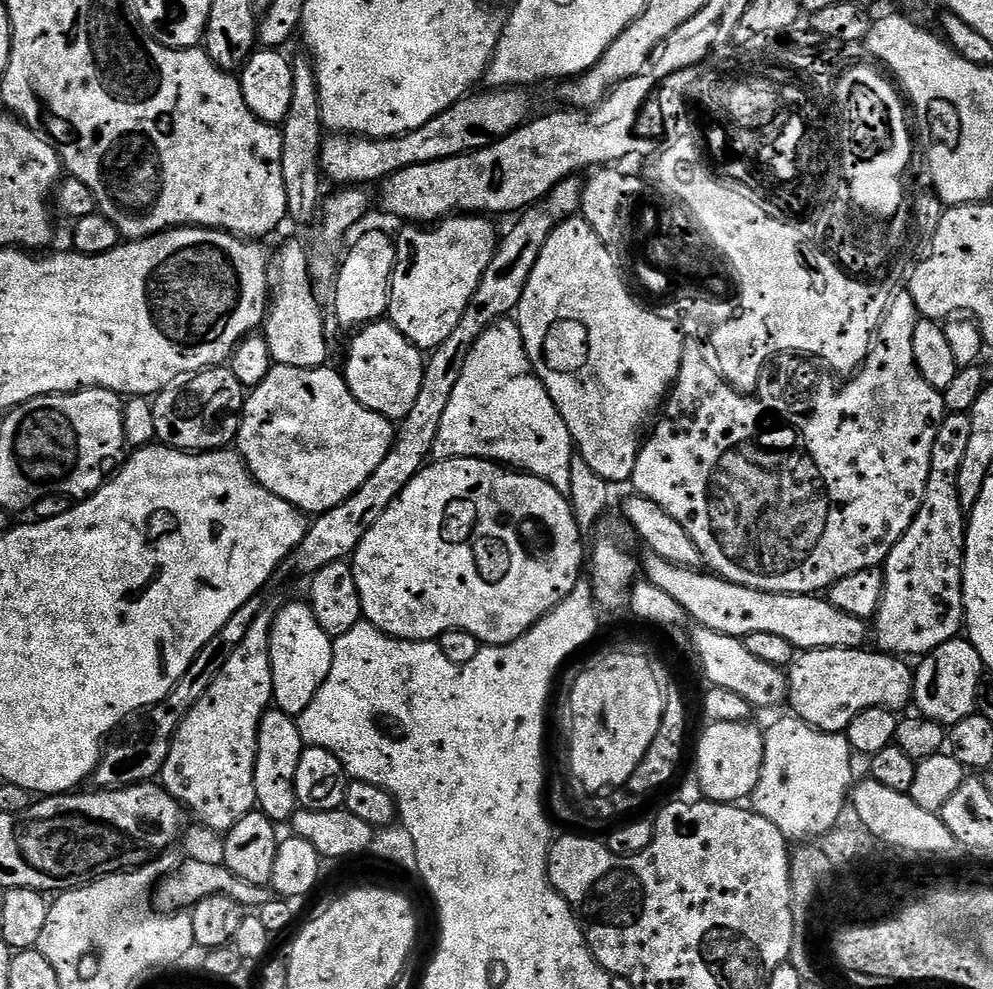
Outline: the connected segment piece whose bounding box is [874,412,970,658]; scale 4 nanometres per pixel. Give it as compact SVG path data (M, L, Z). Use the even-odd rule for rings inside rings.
M954 412L945 415L942 426L938 430L938 438L934 442L934 454L930 454L930 478L926 482L926 494L922 498L922 506L906 534L890 550L888 559L884 561L882 567L884 570L884 593L880 609L874 617L874 640L876 636L875 647L881 652L895 654L901 658L923 658L928 653L934 651L942 642L950 642L961 635L964 623L964 533L966 531L966 509L960 505L958 498L958 466L962 466L962 457L966 454L966 445L970 442L970 418L963 412Z

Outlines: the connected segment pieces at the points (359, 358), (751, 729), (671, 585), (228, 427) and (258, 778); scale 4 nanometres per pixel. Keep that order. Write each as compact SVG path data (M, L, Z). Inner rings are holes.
M387 319L366 324L353 336L356 337L348 348L348 361L342 367L342 375L354 398L388 420L403 420L418 399L418 390L422 390L426 360L421 349L410 343Z
M718 722L717 724L708 724L705 732L701 734L700 741L696 744L696 780L700 783L703 799L712 800L715 804L735 804L744 802L751 797L755 787L758 786L759 776L762 774L764 758L764 732L759 728L756 729L752 722Z
M651 554L645 557L642 560L643 575L651 584L658 586L658 590L666 590L666 594L670 594L670 598L682 606L685 617L692 619L693 616L701 628L737 638L750 634L778 634L778 638L786 638L786 642L790 642L796 650L864 648L864 639L867 636L869 639L870 628L865 621L854 618L854 614L842 614L842 610L838 610L838 606L834 606L823 595L763 592L724 580L704 570L674 566L666 562L666 558Z
M231 367L206 368L197 372L179 386L165 388L152 400L156 440L161 445L193 454L227 449L240 429L245 399L246 390L238 378L234 378Z
M269 710L262 718L258 732L258 754L254 770L254 790L259 811L266 813L274 822L291 821L297 810L294 778L298 774L298 762L306 745L298 730L296 720L279 710Z

